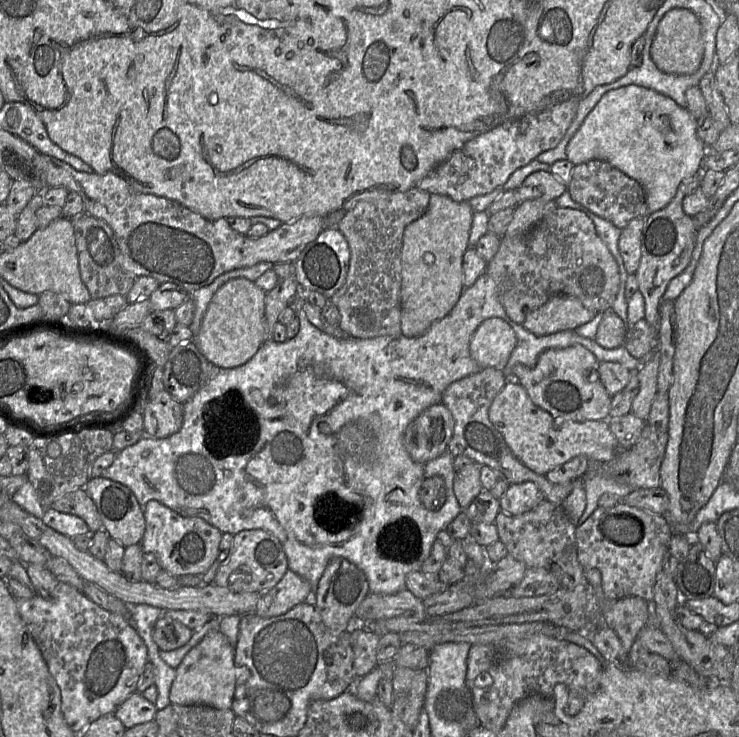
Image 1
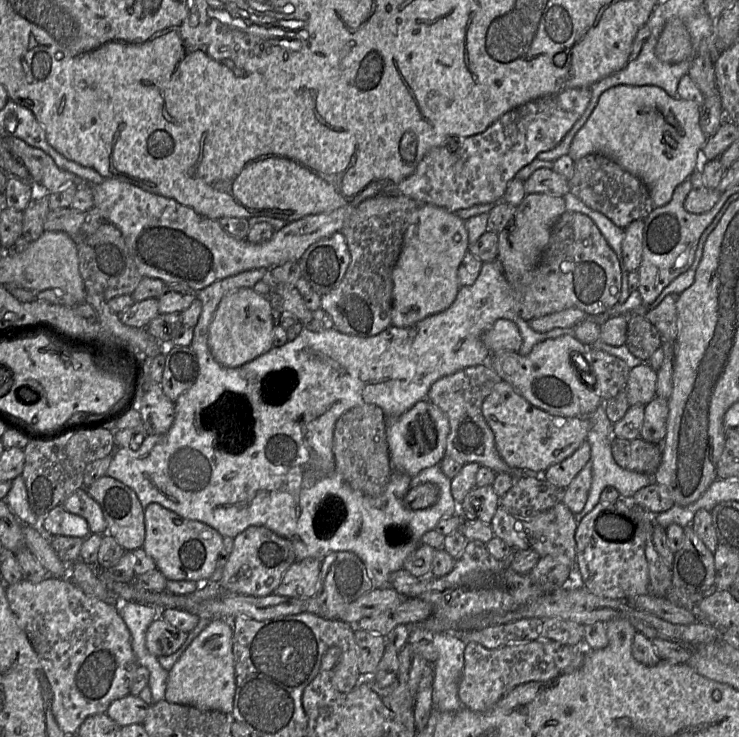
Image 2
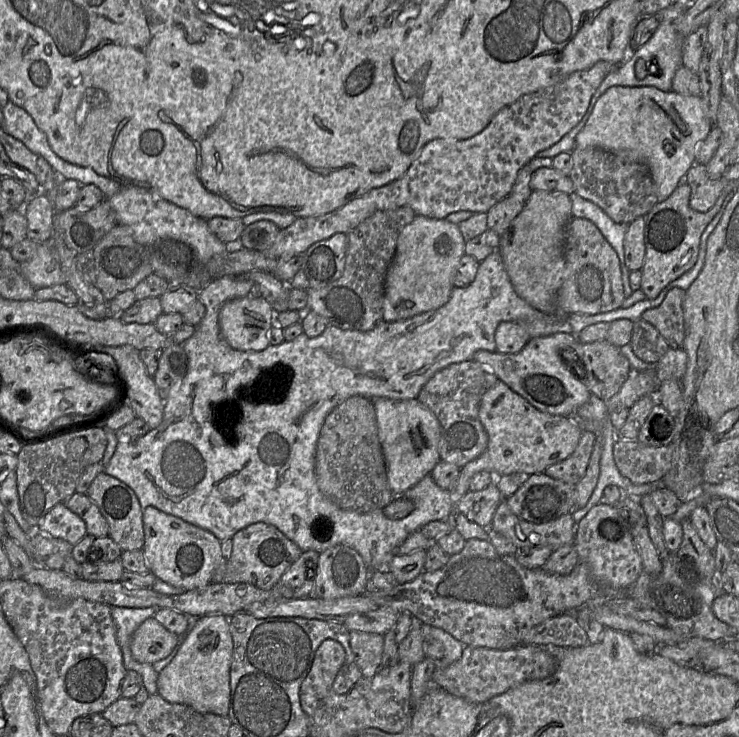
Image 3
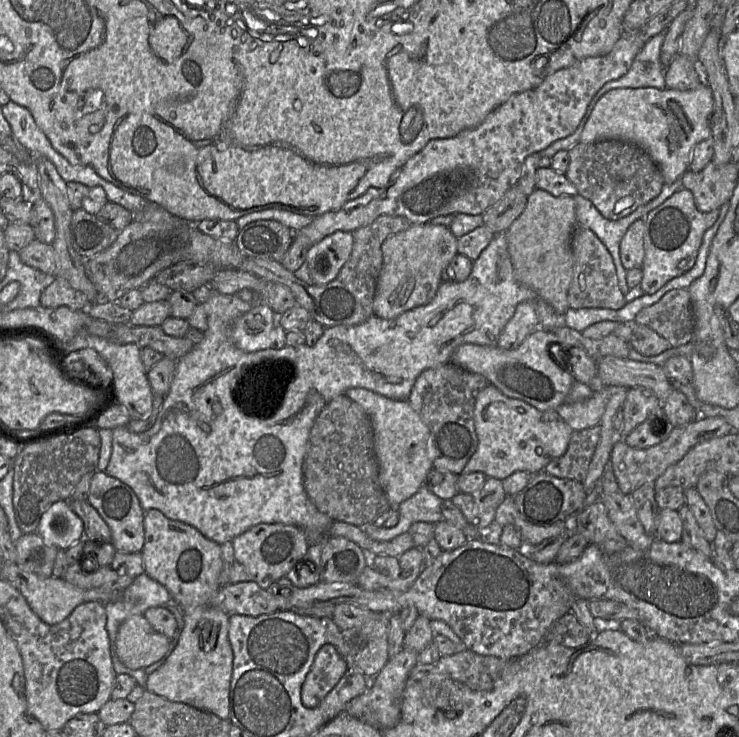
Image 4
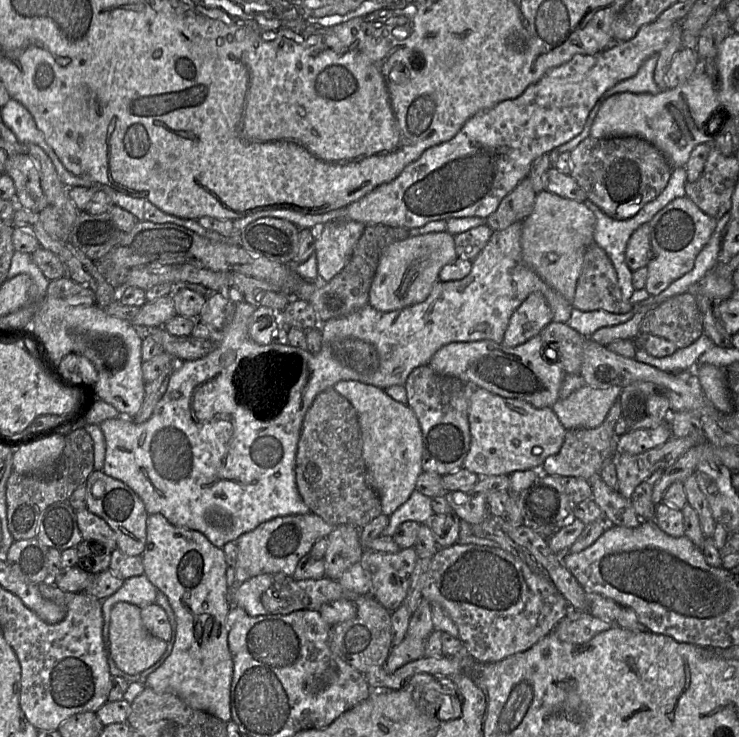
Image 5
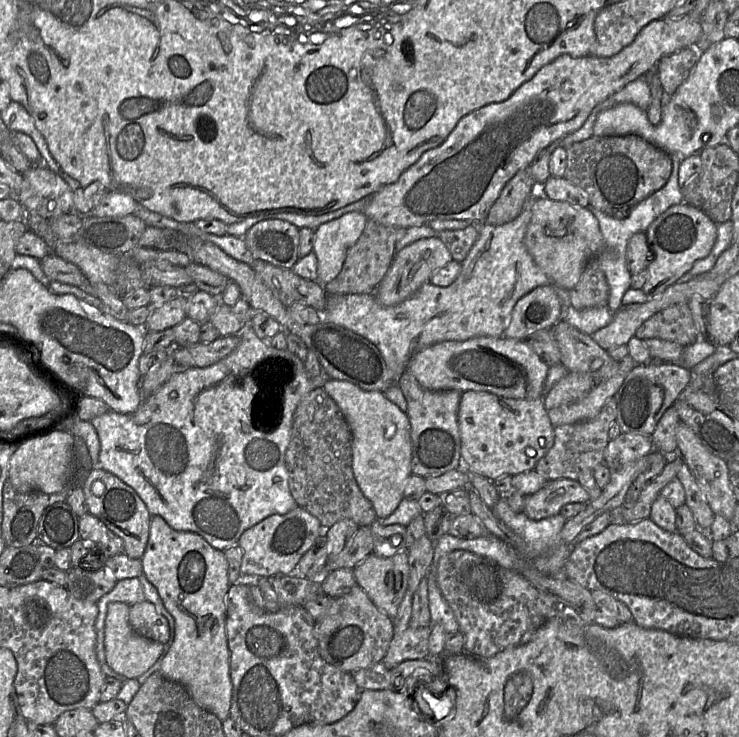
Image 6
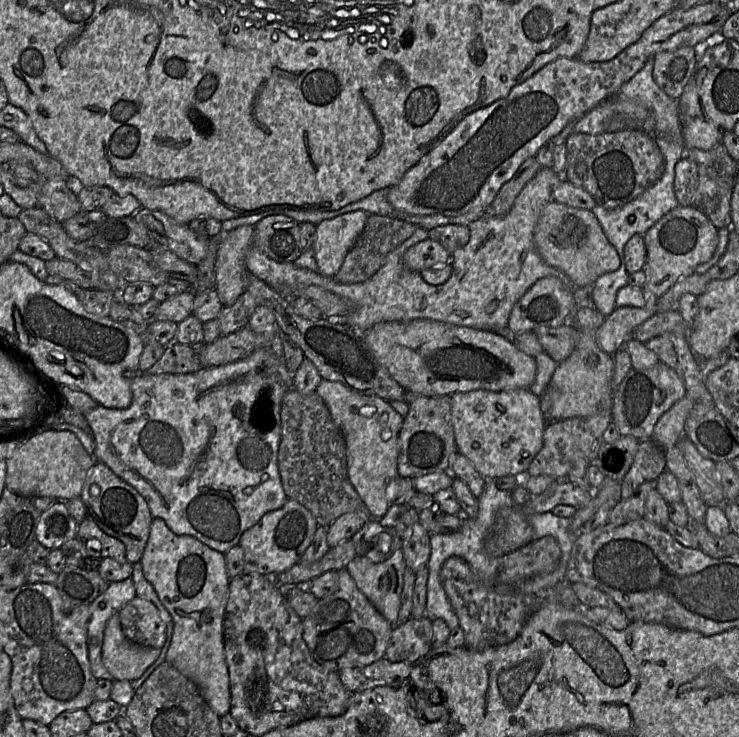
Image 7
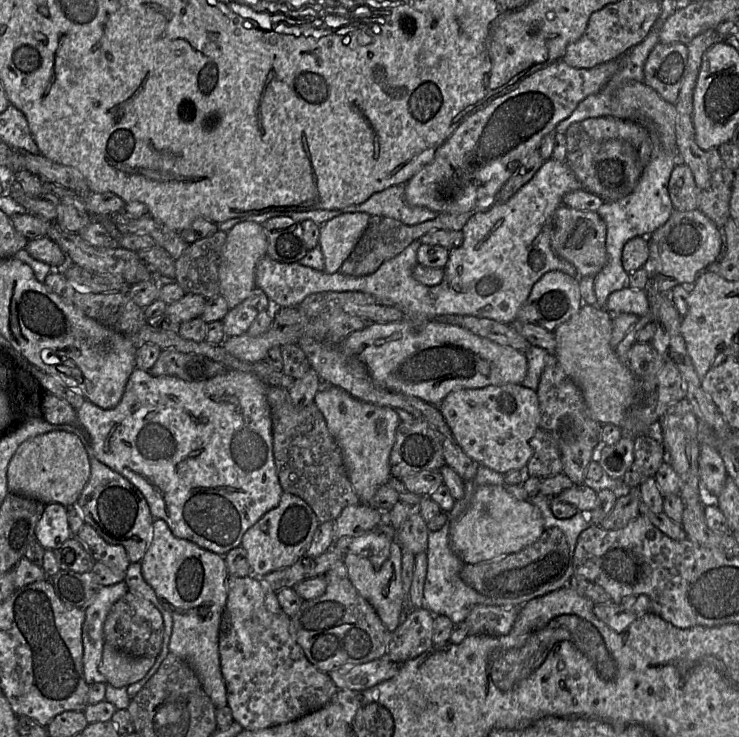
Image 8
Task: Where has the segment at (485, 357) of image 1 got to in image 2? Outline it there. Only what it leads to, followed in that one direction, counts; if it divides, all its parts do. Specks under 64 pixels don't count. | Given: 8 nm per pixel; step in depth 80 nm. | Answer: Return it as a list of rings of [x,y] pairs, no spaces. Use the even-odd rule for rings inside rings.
[[[498,319],[483,334],[482,341],[492,354],[518,352],[522,337],[515,323],[507,319]]]

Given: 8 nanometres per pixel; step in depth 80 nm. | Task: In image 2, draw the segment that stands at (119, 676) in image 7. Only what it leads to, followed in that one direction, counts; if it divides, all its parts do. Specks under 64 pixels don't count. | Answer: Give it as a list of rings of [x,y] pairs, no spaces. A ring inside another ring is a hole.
[[[161,617],[155,618],[147,628],[145,646],[155,657],[175,653],[187,639],[188,633],[179,630]]]

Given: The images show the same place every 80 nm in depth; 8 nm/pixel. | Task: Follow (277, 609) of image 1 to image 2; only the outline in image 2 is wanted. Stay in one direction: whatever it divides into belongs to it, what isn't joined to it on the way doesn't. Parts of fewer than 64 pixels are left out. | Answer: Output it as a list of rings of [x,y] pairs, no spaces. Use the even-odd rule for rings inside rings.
[[[315,558],[297,560],[284,573],[274,594],[302,600],[313,598],[317,591],[319,574],[319,560]]]

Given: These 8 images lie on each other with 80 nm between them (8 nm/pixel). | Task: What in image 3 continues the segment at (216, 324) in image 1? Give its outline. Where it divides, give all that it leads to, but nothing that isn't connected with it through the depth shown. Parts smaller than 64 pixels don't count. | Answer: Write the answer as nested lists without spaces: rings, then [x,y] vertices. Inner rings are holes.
[[[249,295],[226,302],[220,309],[220,332],[229,346],[256,352],[270,345],[269,333],[275,323],[273,307],[263,297]]]

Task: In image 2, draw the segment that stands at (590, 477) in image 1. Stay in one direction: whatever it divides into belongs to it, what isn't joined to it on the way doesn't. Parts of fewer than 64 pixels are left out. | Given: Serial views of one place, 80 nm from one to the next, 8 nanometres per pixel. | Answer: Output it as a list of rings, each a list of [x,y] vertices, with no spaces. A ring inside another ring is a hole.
[[[601,404],[595,412],[588,417],[588,419],[591,423],[587,441],[589,442],[591,448],[590,462],[592,464],[592,483],[584,508],[580,513],[575,515],[577,523],[580,522],[582,518],[598,504],[601,492],[604,488],[614,487],[619,492],[620,498],[632,500],[632,496],[639,489],[654,482],[653,476],[626,470],[616,463],[611,453],[611,443],[614,438],[612,433],[613,424],[606,415],[604,404]]]

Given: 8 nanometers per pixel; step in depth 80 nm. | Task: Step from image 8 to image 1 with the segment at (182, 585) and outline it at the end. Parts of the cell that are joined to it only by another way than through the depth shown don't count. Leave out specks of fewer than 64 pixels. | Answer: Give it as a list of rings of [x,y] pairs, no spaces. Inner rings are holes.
[[[150,500],[143,508],[145,532],[141,547],[157,559],[161,570],[179,577],[201,576],[215,562],[220,552],[223,533],[198,517],[184,517],[156,500]],[[212,630],[183,657],[175,669],[169,691],[169,701],[178,705],[207,705],[216,709],[231,709],[236,684],[234,647],[220,630]]]

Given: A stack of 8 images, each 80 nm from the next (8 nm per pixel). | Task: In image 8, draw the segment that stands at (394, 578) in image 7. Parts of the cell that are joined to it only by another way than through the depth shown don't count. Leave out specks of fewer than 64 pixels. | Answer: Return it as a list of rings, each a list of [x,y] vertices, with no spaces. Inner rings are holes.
[[[393,541],[390,546],[390,555],[379,569],[376,569],[368,558],[352,552],[347,552],[344,555],[343,562],[353,586],[374,607],[383,624],[393,633],[401,623],[404,610],[401,576],[402,546],[397,541]]]

